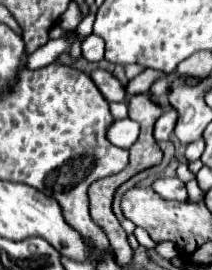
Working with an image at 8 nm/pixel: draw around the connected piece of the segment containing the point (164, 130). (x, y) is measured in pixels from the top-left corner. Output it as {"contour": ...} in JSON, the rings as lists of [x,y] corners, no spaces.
{"contour":[[[174,109],[166,111],[166,113],[158,119],[158,123],[156,123],[156,127],[154,127],[154,137],[156,137],[156,141],[166,141],[166,139],[170,139],[176,121],[178,121],[178,111],[174,111]]]}

